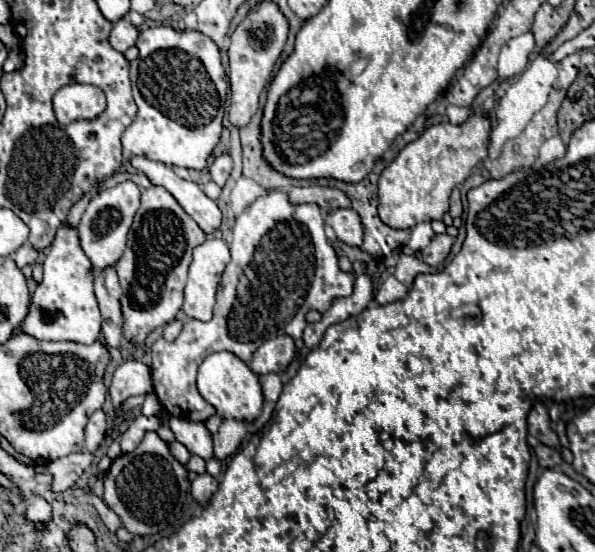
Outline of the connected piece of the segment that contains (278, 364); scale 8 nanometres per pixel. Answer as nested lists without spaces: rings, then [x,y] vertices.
[[[278,335],[276,339],[262,343],[254,351],[254,359],[250,363],[250,369],[258,375],[284,371],[284,367],[288,367],[288,363],[294,359],[294,355],[296,355],[294,339],[288,335]]]

